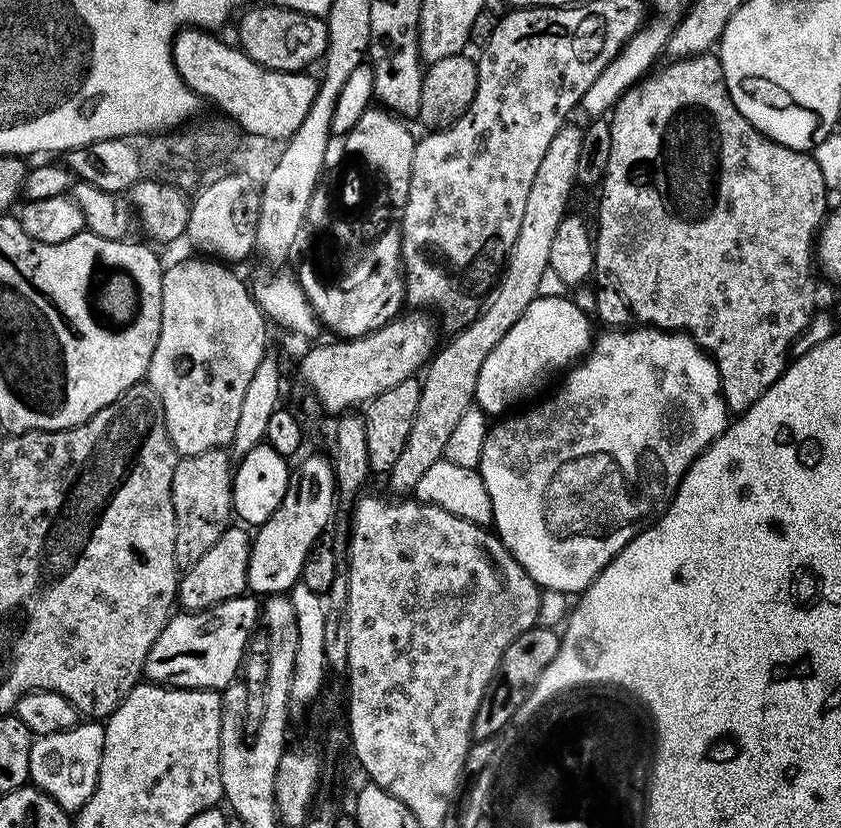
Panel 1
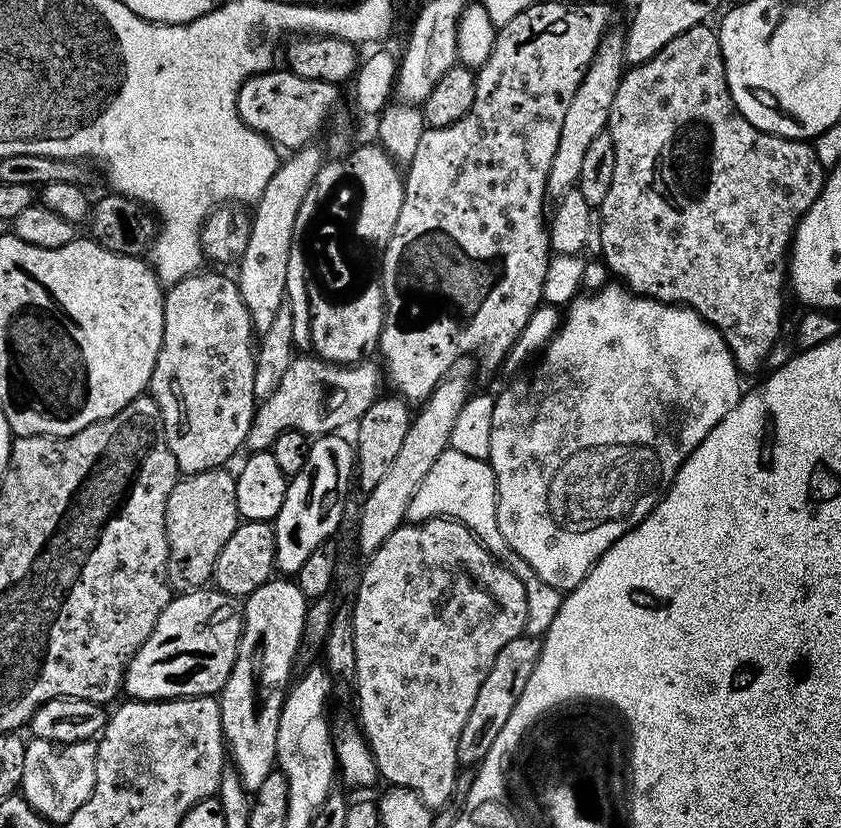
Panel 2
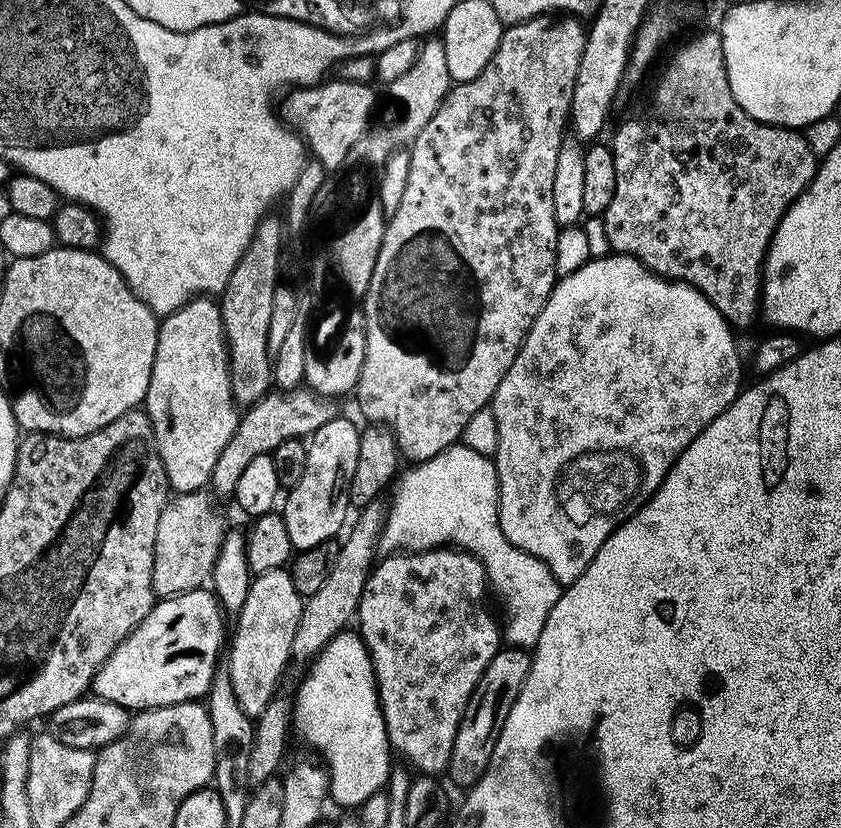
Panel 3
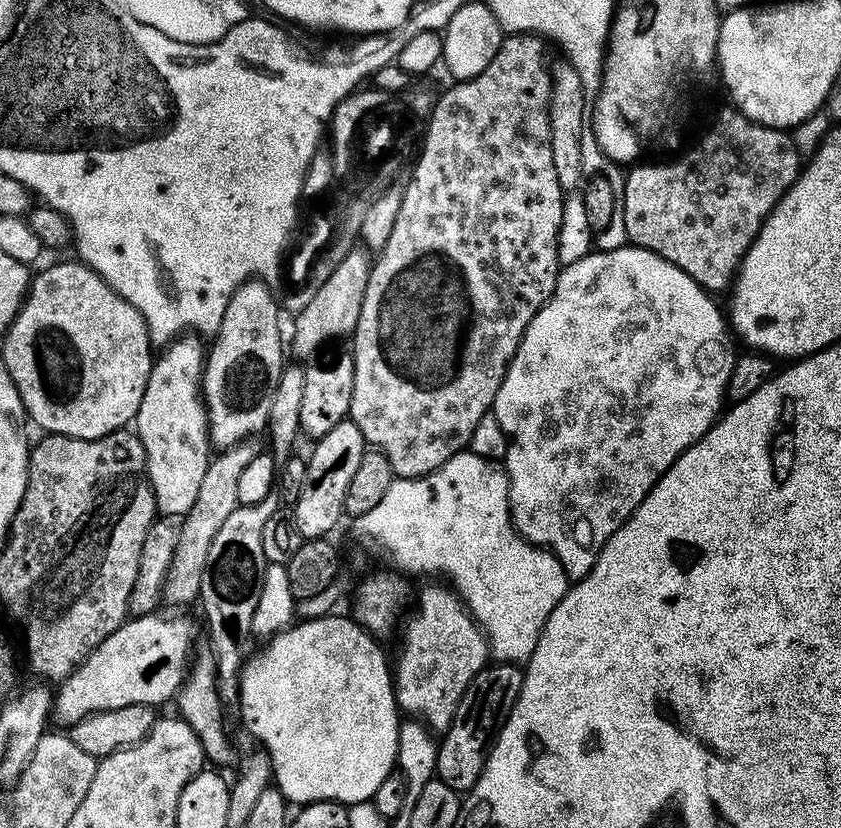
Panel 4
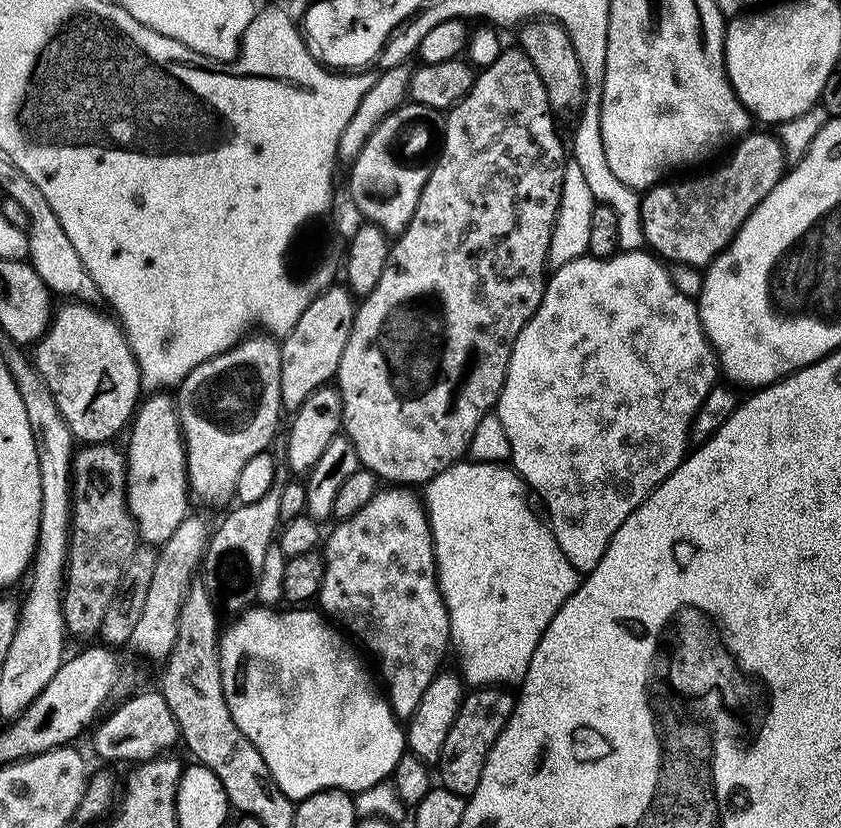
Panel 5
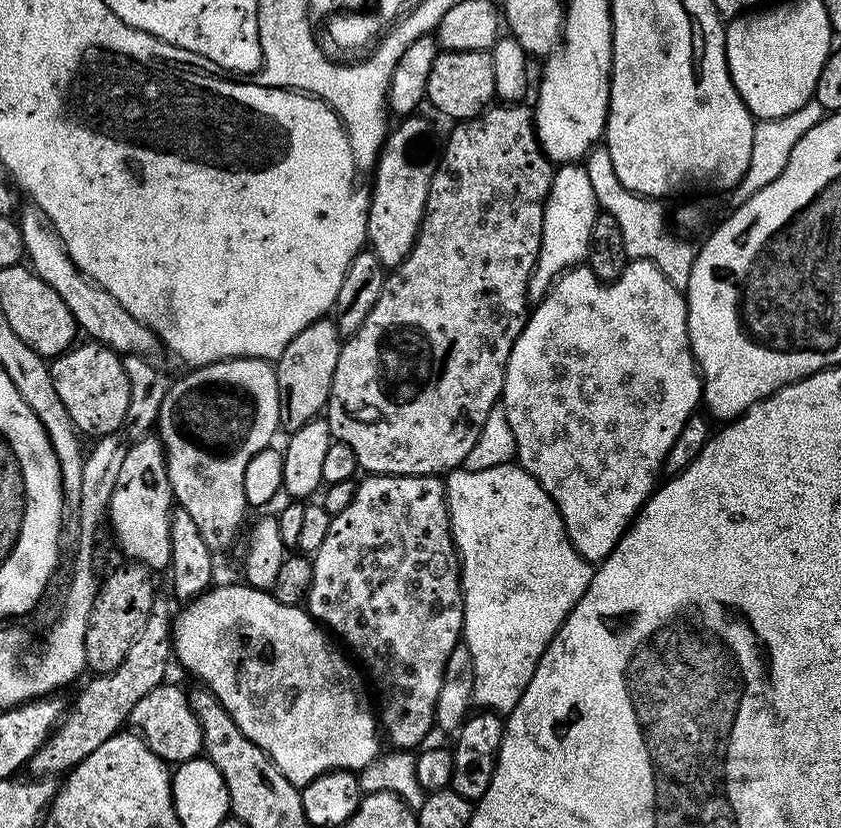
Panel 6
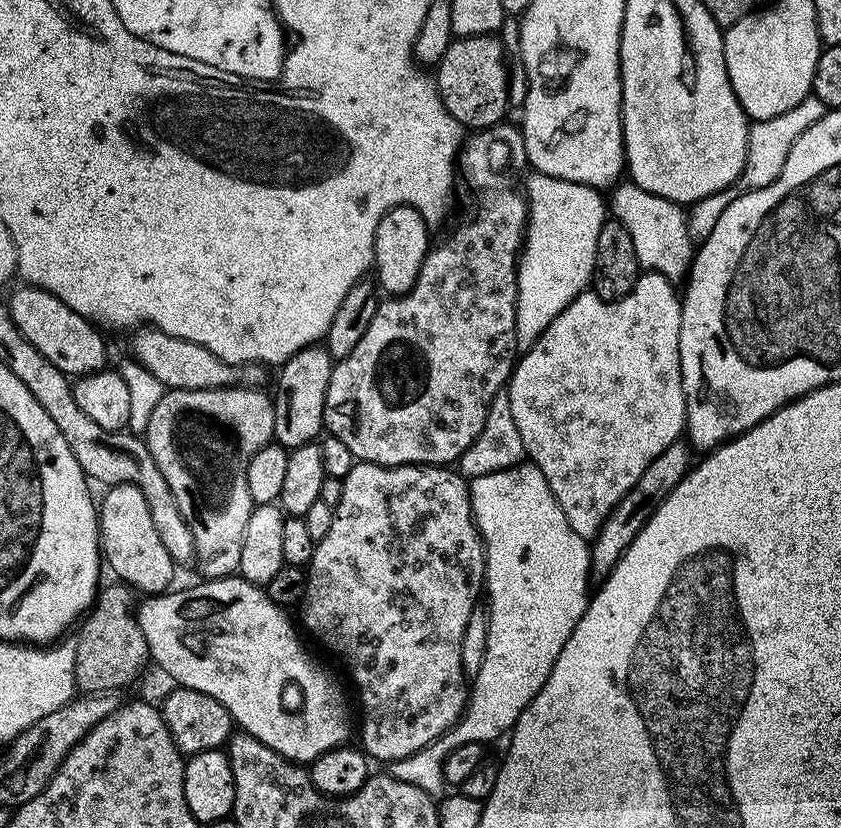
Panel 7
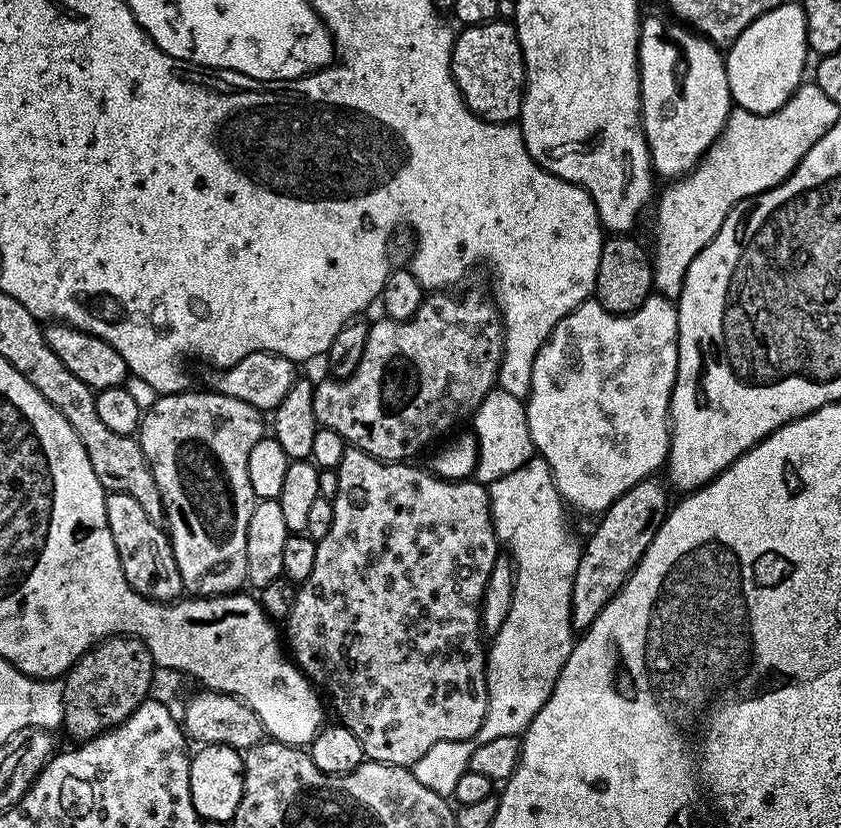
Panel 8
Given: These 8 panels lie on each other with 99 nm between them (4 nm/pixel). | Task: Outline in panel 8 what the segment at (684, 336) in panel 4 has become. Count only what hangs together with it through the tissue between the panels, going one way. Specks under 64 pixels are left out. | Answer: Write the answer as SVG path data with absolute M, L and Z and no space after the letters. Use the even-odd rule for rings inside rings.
M659 294L653 295L647 304L634 310L628 316L610 315L595 299L589 298L582 305L588 316L580 316L579 311L572 312L548 336L548 340L540 348L534 358L534 374L530 374L530 390L526 397L525 416L528 419L530 438L533 440L535 455L541 456L550 466L552 477L560 499L569 509L577 508L580 512L596 512L602 514L630 486L642 482L647 476L659 473L665 467L668 458L668 442L670 439L670 413L672 411L672 391L678 370L678 318L677 305Z

